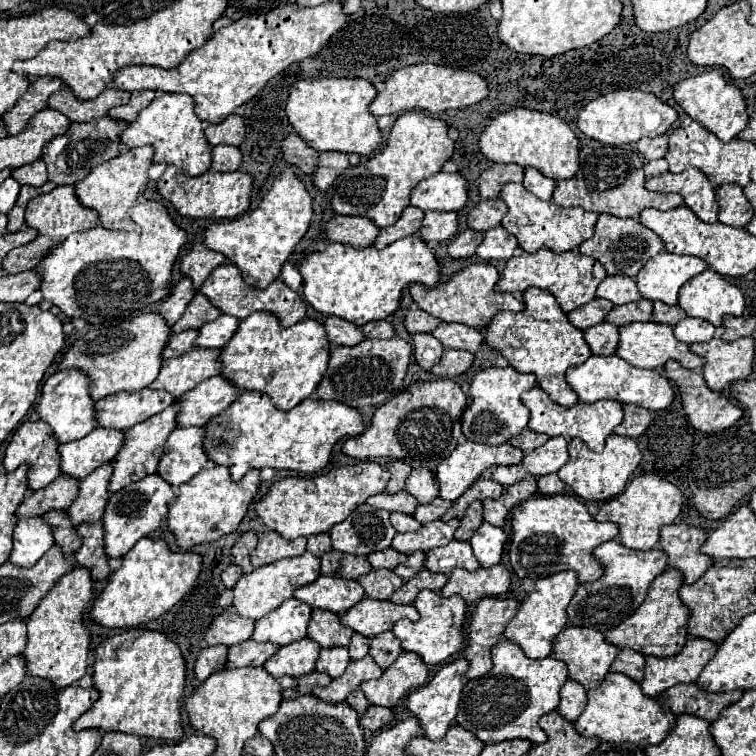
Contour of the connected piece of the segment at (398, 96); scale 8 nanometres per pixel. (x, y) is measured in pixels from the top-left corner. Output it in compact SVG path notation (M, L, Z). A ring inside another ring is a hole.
M415 64L405 66L397 72L393 72L385 80L387 88L377 94L369 110L375 116L383 114L401 114L407 110L425 110L431 114L439 114L451 108L467 108L477 102L481 102L489 94L489 84L485 78L477 72L469 70L453 70L451 66L439 66L439 64Z

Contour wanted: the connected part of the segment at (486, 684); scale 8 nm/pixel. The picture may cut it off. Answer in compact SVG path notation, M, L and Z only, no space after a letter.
M507 638L499 640L493 646L493 670L481 678L469 680L463 690L461 708L455 718L457 724L471 730L485 744L525 738L535 744L545 742L545 732L537 726L539 718L547 712L553 712L561 700L561 686L569 680L565 662L551 656L543 660L533 660L525 652L509 642Z

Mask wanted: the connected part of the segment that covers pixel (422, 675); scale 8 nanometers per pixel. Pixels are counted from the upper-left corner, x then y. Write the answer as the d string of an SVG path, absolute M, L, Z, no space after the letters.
M403 652L377 680L369 680L361 684L367 700L377 706L393 708L413 688L421 688L429 680L427 664L421 662L419 654Z

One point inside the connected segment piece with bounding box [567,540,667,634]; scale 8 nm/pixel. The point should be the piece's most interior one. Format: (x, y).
(603, 604)

